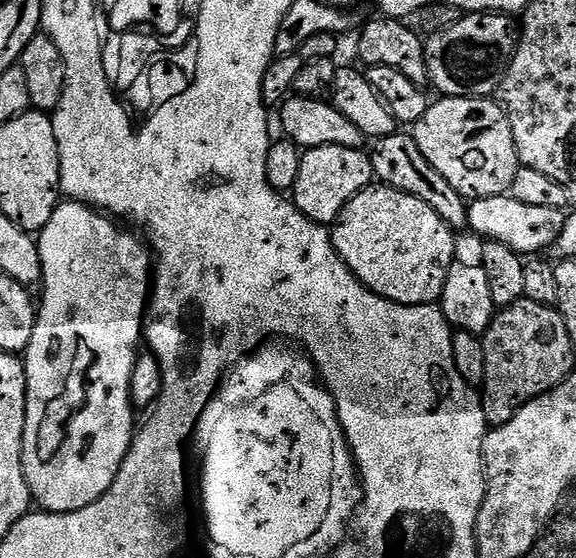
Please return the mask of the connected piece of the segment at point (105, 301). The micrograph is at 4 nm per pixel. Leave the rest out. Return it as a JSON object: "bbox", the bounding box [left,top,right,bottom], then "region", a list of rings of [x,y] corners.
{"bbox":[22,199,152,513],"region":[[[66,199],[58,204],[52,219],[48,219],[48,223],[36,237],[42,260],[40,289],[43,293],[42,301],[40,297],[40,304],[36,309],[38,322],[32,331],[32,339],[24,354],[26,362],[26,422],[24,423],[24,439],[22,440],[22,466],[33,504],[39,510],[48,513],[71,513],[96,503],[96,499],[100,499],[100,495],[104,495],[104,491],[108,491],[108,487],[112,487],[112,483],[128,455],[130,445],[134,442],[136,410],[130,401],[130,384],[132,383],[132,367],[136,367],[136,359],[144,341],[146,310],[150,303],[152,288],[152,249],[137,232],[134,234],[129,233],[126,229],[118,229],[118,225],[117,220],[111,219],[107,214],[95,209],[93,205],[86,205],[83,201]]]}

